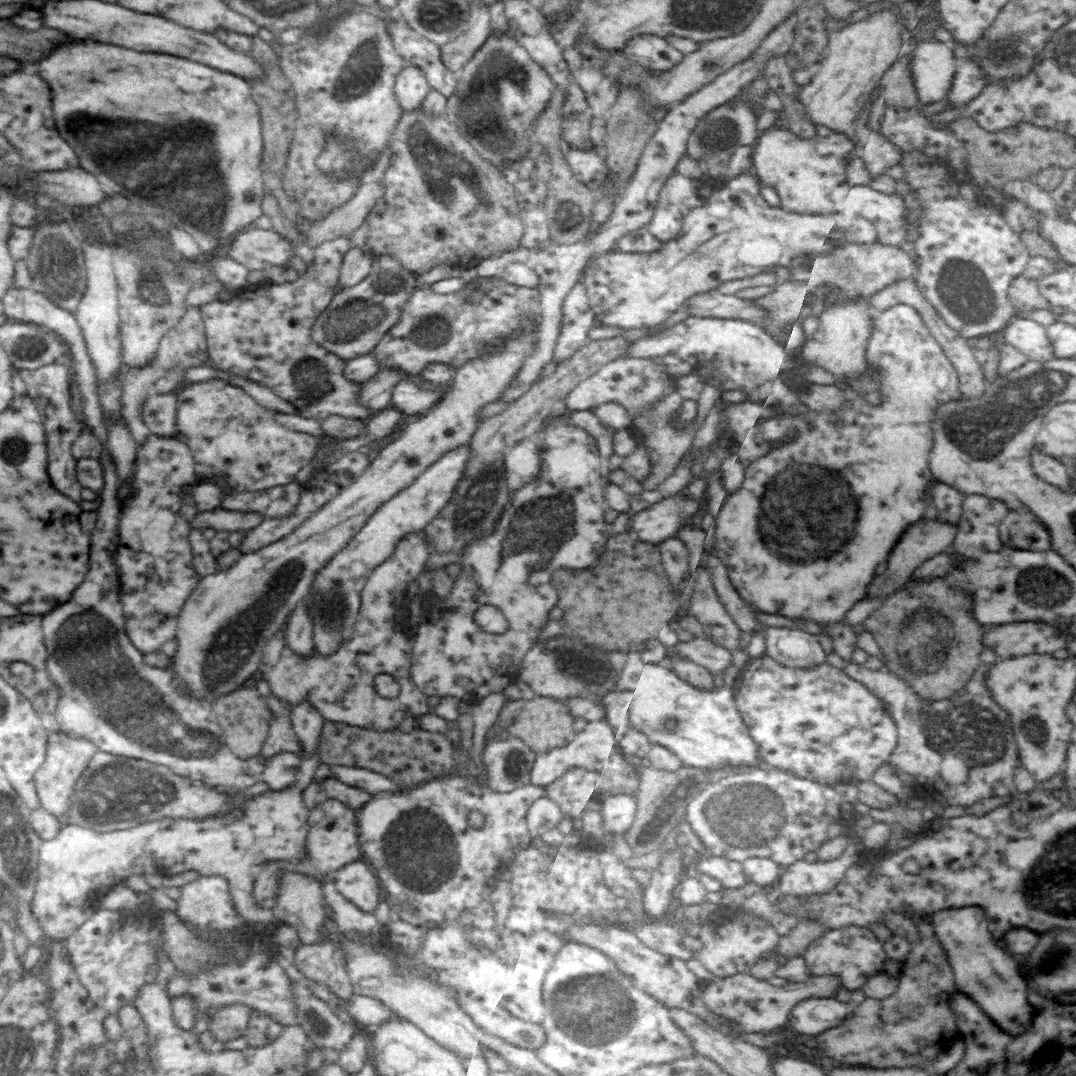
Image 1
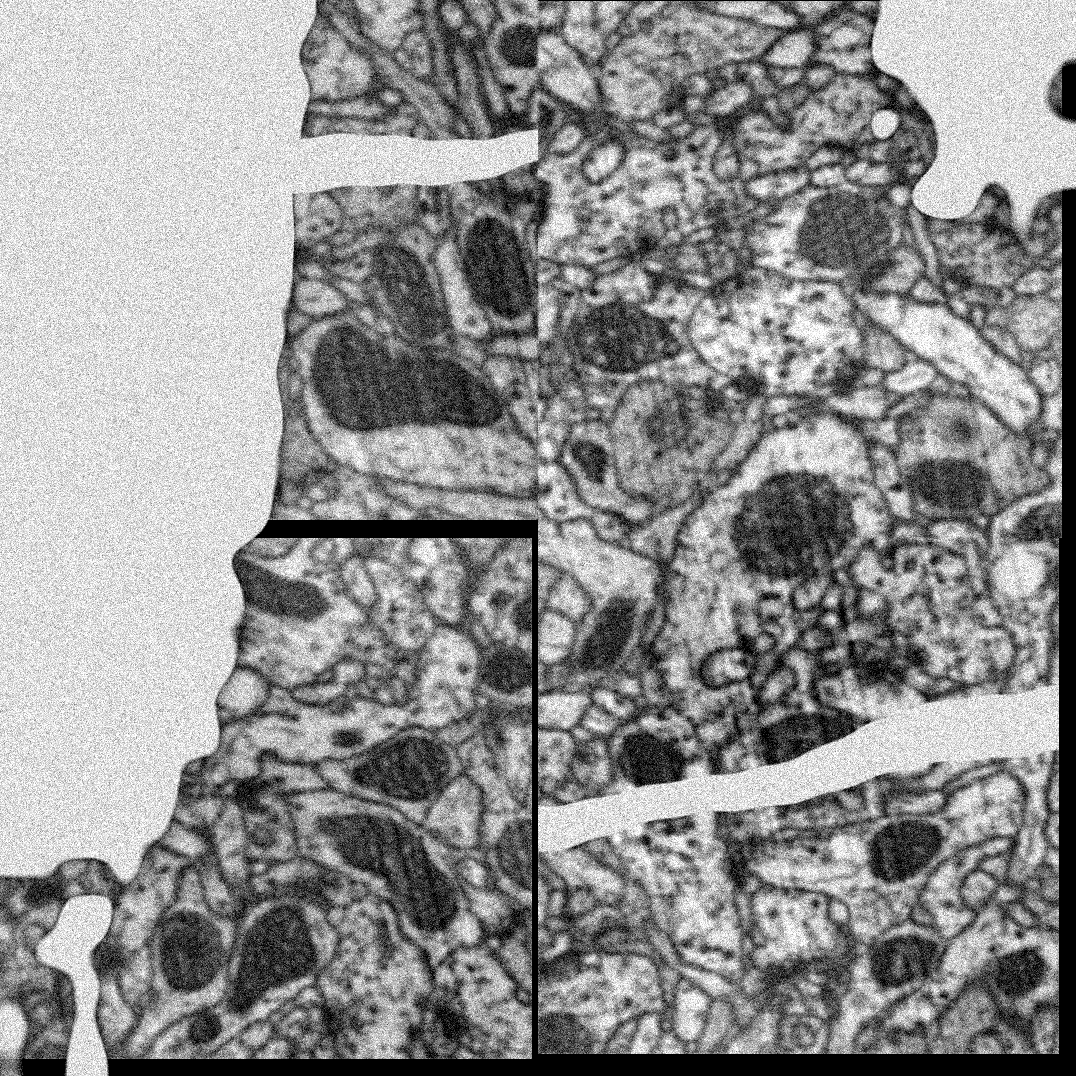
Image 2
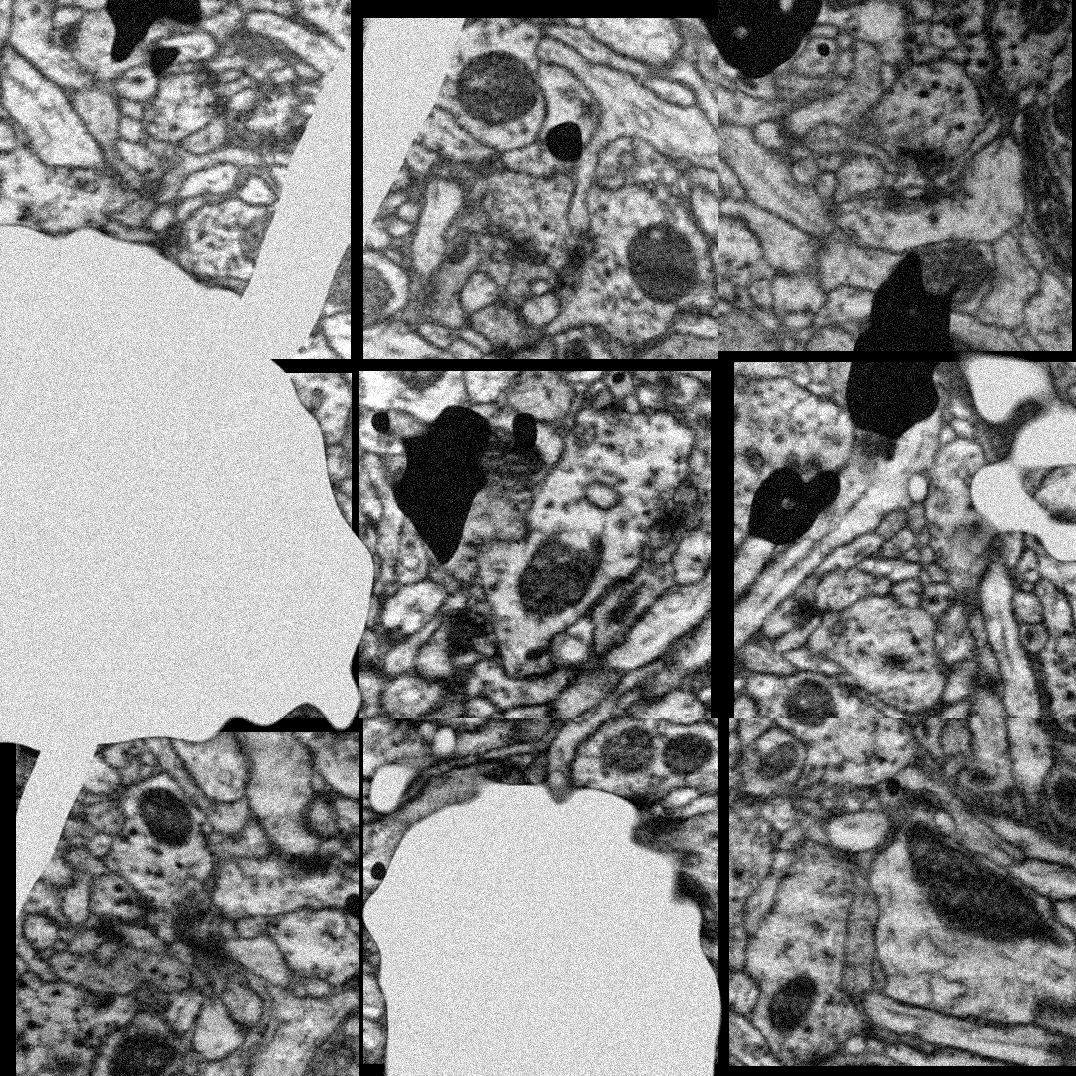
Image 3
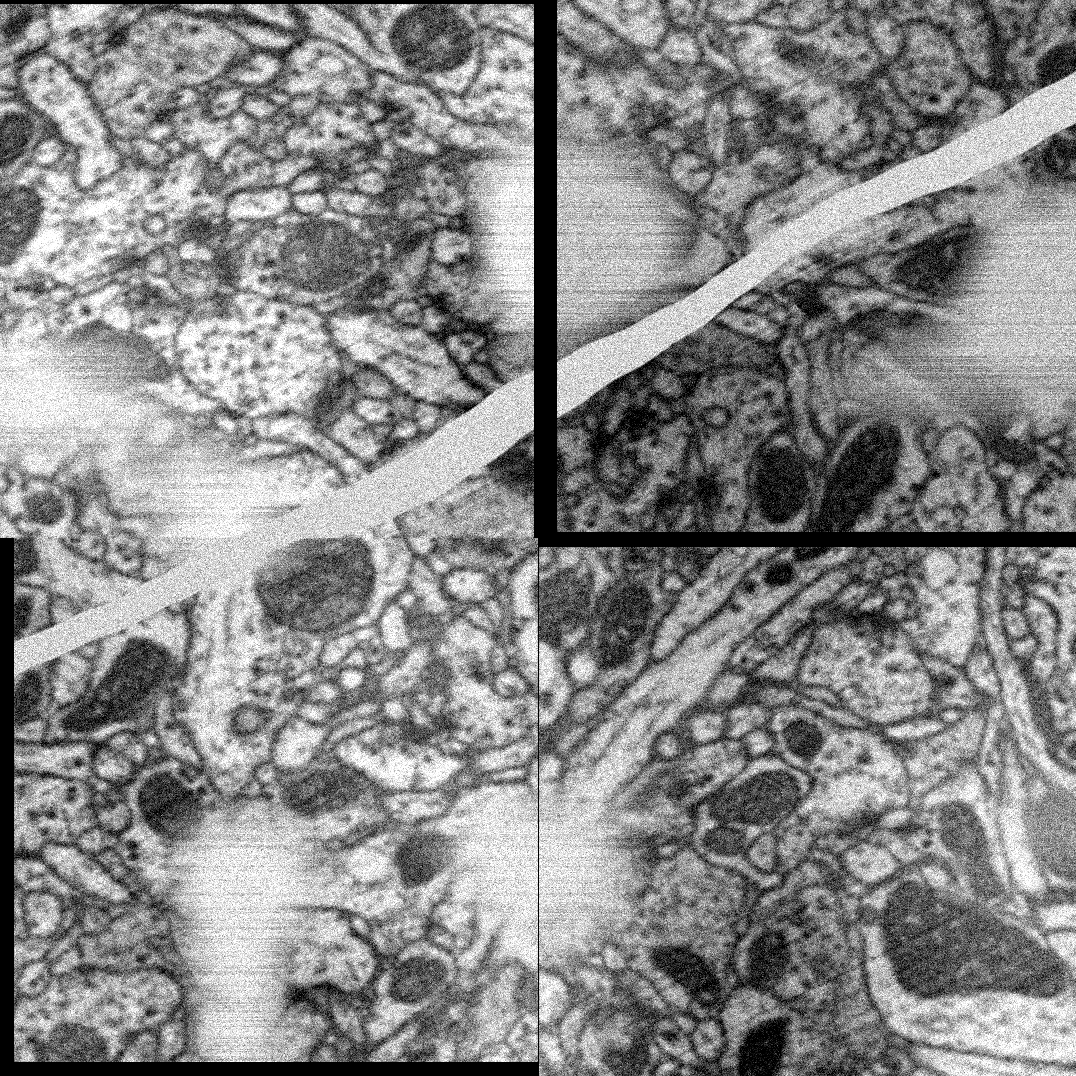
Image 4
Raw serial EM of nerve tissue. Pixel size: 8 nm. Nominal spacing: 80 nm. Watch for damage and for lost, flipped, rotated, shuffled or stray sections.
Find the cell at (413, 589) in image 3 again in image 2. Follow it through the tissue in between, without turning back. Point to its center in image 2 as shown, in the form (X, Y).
(961, 535)

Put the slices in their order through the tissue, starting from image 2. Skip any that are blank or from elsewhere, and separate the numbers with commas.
2, 4, 1, 3

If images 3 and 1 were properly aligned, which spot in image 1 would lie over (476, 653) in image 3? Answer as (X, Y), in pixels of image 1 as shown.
(614, 464)

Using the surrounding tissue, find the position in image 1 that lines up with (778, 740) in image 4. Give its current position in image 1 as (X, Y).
(331, 376)

